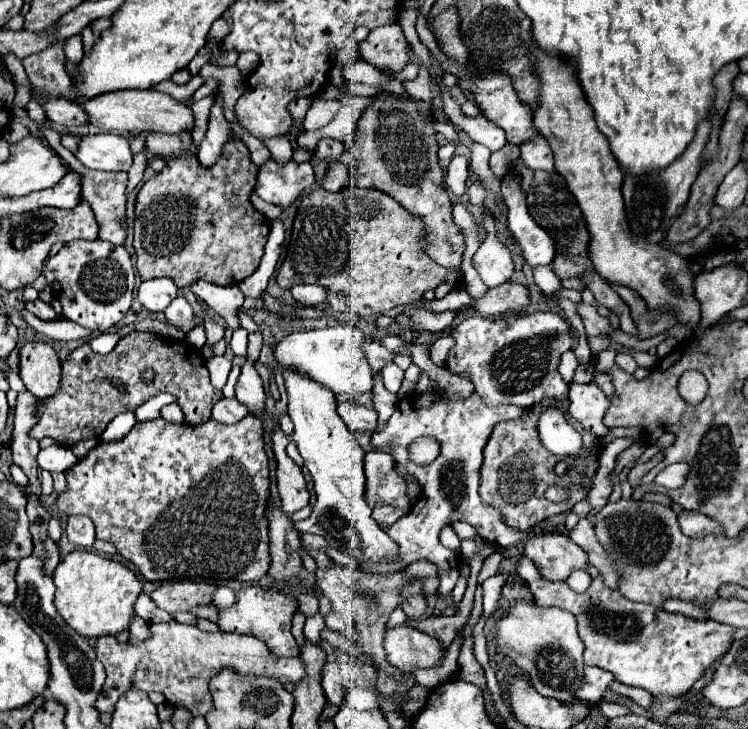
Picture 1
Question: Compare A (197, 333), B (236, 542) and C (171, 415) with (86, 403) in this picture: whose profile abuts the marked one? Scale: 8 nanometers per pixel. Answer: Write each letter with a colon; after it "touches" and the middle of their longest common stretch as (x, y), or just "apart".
A: touches (191, 344)
B: touches (197, 424)
C: touches (181, 409)

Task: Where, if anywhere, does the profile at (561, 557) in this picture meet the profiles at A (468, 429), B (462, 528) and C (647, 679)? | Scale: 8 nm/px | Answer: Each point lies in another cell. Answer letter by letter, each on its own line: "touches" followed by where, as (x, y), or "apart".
A: touches (529, 536)
B: apart
C: touches (539, 572)

